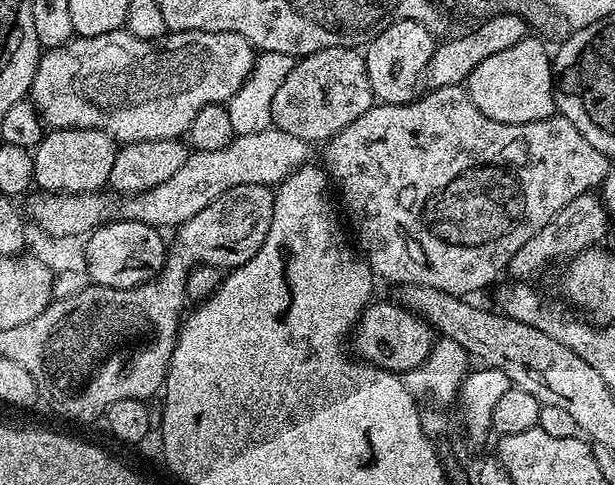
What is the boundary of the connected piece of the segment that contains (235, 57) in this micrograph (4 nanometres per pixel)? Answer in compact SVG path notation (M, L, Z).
M125 30L96 34L95 36L75 35L61 48L43 51L42 60L38 63L36 78L32 78L32 86L28 96L34 101L43 125L50 130L56 128L98 128L122 144L135 144L145 140L173 140L185 137L189 133L192 118L196 118L196 114L201 108L209 104L226 104L229 102L246 85L247 80L254 73L255 63L256 49L248 42L248 38L244 38L235 32L170 32L160 40L141 40Z

